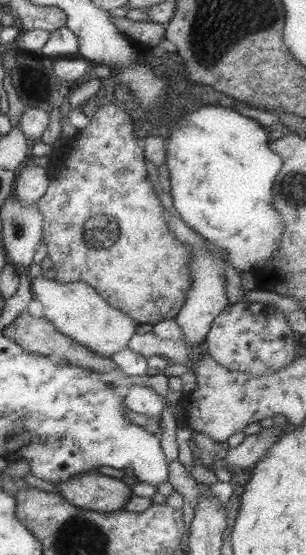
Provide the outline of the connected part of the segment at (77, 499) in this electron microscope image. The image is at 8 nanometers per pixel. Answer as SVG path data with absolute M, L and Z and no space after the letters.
M93 470L55 482L54 489L69 504L96 512L119 511L132 495L120 479Z

